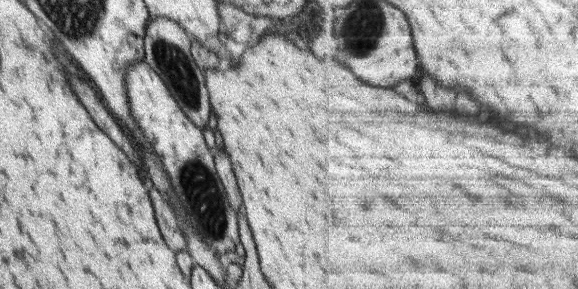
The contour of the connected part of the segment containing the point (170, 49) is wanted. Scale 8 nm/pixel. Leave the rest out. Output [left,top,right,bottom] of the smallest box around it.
[144,17,211,129]

